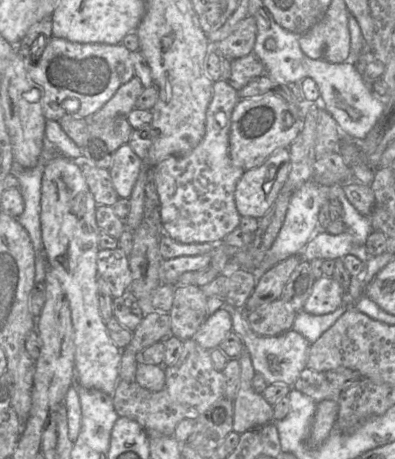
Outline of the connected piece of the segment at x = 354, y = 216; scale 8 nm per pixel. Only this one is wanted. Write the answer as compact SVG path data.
M348 200L339 201L343 207L345 231L339 235L331 235L318 230L300 256L311 261L316 258L336 260L354 255L366 264L371 258L366 249L366 240L373 231L371 218L360 214Z

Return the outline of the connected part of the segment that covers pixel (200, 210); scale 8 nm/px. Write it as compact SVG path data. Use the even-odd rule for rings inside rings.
M224 80L214 82L212 90L212 98L206 112L205 135L201 142L190 153L169 156L155 167L164 234L183 244L221 243L228 234L239 227L241 220L235 204L235 190L245 171L235 166L229 155L231 116L240 98L238 91Z

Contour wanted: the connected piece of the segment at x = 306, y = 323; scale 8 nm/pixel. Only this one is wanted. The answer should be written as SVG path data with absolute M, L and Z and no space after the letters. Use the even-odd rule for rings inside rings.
M344 303L334 312L324 315L312 315L302 310L297 313L292 329L313 344L345 313L349 304Z

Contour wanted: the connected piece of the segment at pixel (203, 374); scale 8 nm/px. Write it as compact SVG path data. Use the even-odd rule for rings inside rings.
M193 338L184 340L178 361L165 367L165 386L158 392L143 388L136 381L119 380L113 395L113 404L118 416L139 423L148 432L149 437L174 436L180 421L185 418L195 420L224 397L223 371L215 368L210 352Z

